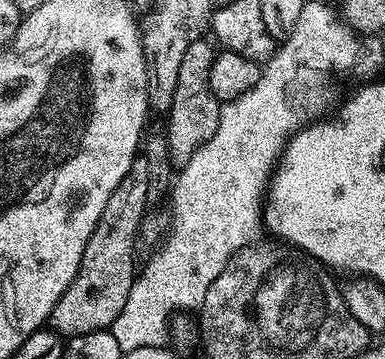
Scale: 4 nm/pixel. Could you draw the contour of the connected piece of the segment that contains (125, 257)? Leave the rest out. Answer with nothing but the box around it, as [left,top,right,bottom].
[50,155,150,338]

